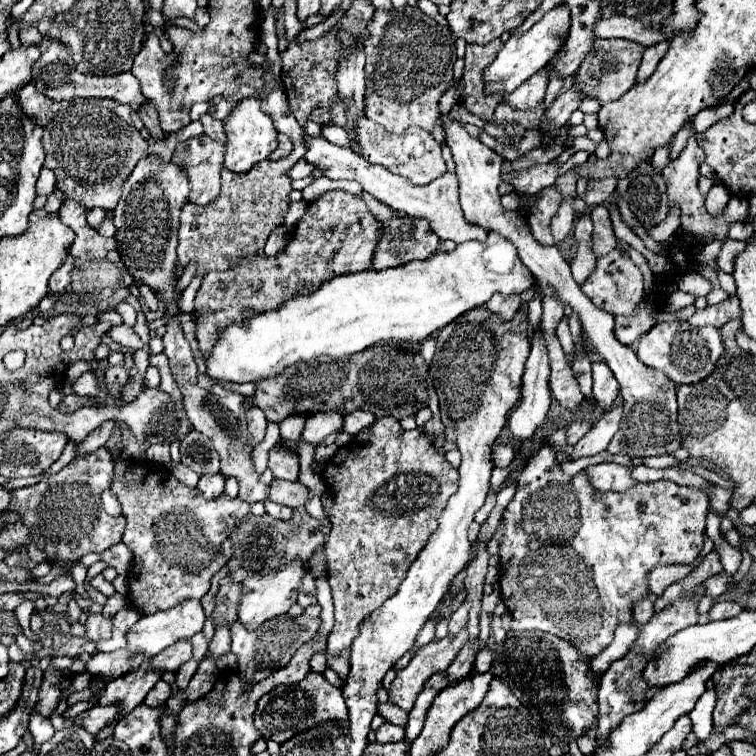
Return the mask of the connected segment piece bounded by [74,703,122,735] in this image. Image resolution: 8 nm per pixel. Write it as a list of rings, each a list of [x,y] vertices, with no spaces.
[[[94,705],[88,711],[80,713],[78,717],[74,717],[76,723],[80,723],[84,729],[88,729],[90,733],[98,733],[100,729],[108,727],[110,721],[114,721],[118,715],[122,713],[120,705]]]

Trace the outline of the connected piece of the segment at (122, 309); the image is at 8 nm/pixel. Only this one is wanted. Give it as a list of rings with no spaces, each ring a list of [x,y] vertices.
[[[126,301],[121,302],[115,308],[115,310],[122,316],[123,321],[132,326],[136,320],[136,311],[134,308]]]

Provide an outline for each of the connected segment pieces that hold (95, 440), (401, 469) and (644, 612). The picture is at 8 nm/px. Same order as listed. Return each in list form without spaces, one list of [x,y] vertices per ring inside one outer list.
[[[108,420],[104,422],[99,428],[92,431],[90,435],[84,439],[84,443],[80,445],[80,449],[78,449],[76,457],[88,455],[88,453],[92,453],[92,451],[96,451],[96,449],[104,447],[113,434],[116,422],[117,421],[114,420]]]
[[[382,417],[374,423],[370,443],[352,443],[340,447],[340,451],[328,463],[338,467],[328,467],[332,471],[326,471],[326,485],[336,497],[336,505],[332,509],[332,533],[324,545],[327,578],[336,609],[334,629],[326,647],[326,663],[340,675],[340,679],[344,679],[350,669],[350,645],[358,633],[358,625],[388,597],[392,597],[398,585],[404,581],[410,563],[418,557],[420,549],[424,549],[430,535],[438,527],[438,517],[444,511],[446,501],[458,489],[458,471],[434,449],[422,431],[404,431],[392,417]]]
[[[642,599],[642,601],[636,601],[636,603],[634,603],[632,617],[634,617],[636,623],[640,623],[640,625],[648,623],[648,619],[652,617],[652,613],[654,613],[654,605],[652,605],[652,601]]]

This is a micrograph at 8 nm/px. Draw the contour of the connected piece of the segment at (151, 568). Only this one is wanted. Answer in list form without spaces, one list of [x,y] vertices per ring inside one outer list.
[[[126,461],[124,475],[114,475],[112,493],[118,497],[122,505],[122,513],[126,517],[126,531],[122,535],[122,543],[132,551],[132,571],[128,575],[128,601],[138,613],[156,613],[186,599],[200,599],[210,589],[210,579],[226,565],[222,555],[222,541],[230,537],[232,529],[250,515],[252,503],[242,501],[240,497],[230,499],[220,495],[212,501],[200,497],[198,489],[186,487],[174,475],[164,475],[164,467],[154,465],[150,461]]]

